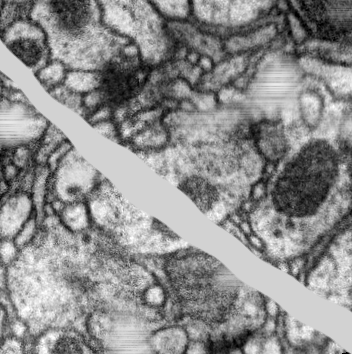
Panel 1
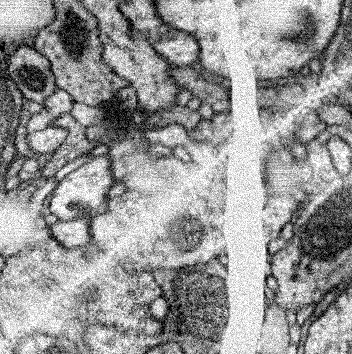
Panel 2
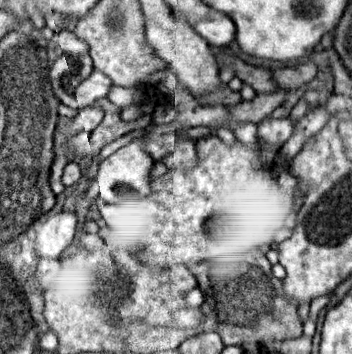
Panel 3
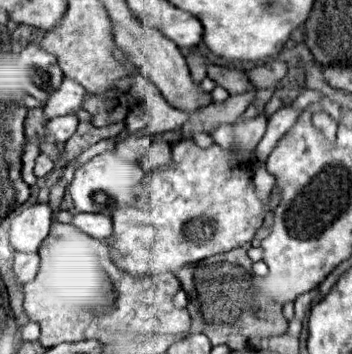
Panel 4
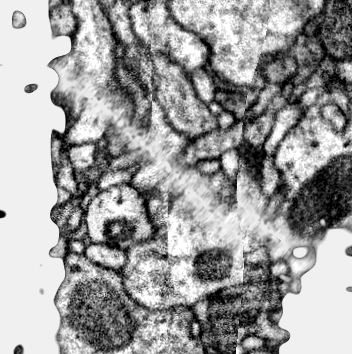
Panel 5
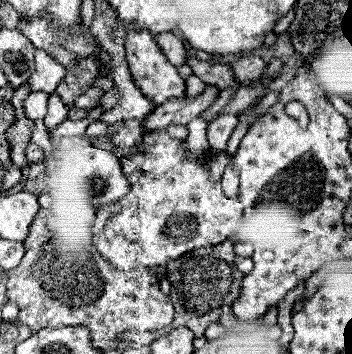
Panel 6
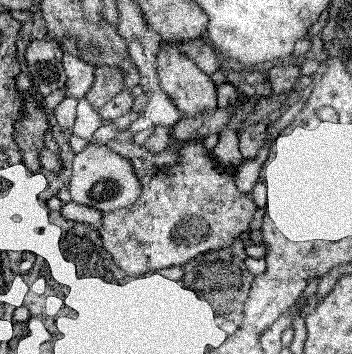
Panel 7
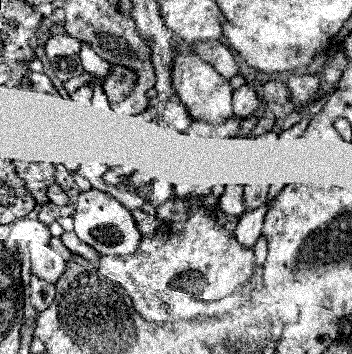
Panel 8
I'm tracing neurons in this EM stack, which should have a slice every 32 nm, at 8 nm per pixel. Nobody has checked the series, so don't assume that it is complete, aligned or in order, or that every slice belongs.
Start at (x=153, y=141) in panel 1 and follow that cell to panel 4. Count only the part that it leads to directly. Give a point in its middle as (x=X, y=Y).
(x=159, y=157)

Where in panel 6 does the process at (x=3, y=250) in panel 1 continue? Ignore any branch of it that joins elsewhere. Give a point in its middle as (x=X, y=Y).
(x=10, y=254)

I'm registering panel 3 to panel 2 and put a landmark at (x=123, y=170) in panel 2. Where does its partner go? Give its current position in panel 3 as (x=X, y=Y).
(x=162, y=152)

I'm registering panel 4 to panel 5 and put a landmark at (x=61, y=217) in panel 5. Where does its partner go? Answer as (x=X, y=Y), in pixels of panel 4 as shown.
(x=45, y=187)

